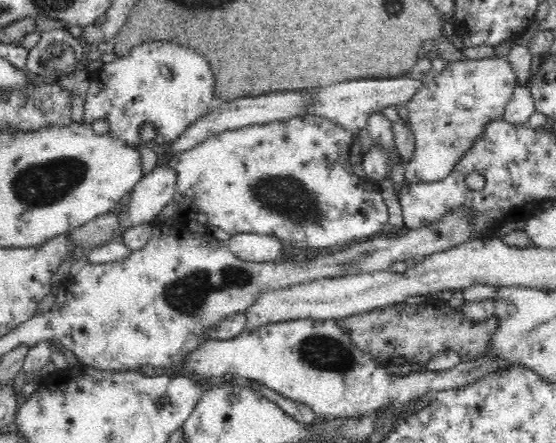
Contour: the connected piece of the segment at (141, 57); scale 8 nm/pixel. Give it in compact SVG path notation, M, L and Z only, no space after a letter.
M167 40L147 41L136 45L125 57L104 64L95 73L88 72L88 77L90 89L84 103L84 122L91 124L96 119L104 119L109 125L110 133L129 146L145 143L139 138L139 128L145 122L152 123L156 128L154 142L157 145L176 140L186 127L209 111L209 104L215 93L215 79L207 61L199 53L193 53L191 49L179 47Z

